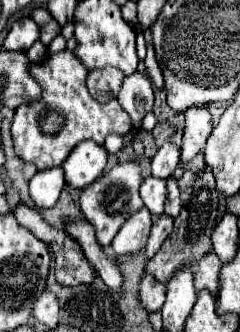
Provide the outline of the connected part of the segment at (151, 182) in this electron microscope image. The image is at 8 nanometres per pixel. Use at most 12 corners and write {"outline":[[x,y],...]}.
{"outline":[[147,177],[141,199],[149,213],[163,213],[167,181]]}

